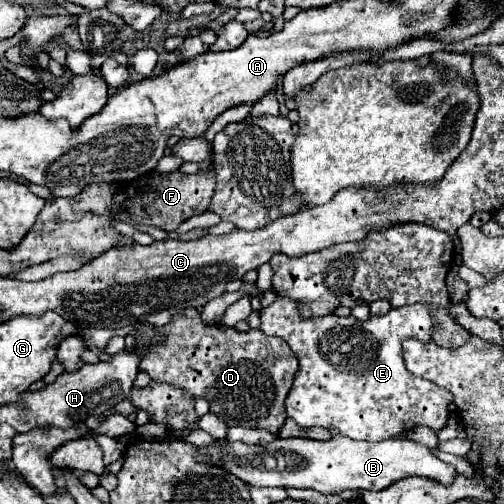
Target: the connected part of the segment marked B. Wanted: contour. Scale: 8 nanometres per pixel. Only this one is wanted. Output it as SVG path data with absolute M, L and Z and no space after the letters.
M334 435L328 441L316 439L282 439L276 437L268 445L226 443L200 447L202 459L214 461L248 485L260 487L298 487L316 489L320 493L342 493L346 489L384 489L404 477L426 477L442 485L456 479L456 469L440 461L426 445L412 439L386 439L378 443L354 441L344 435Z

